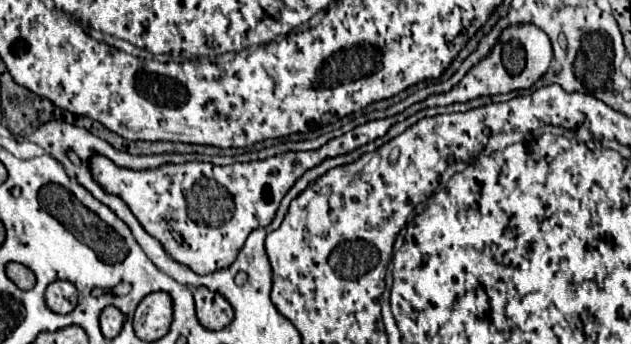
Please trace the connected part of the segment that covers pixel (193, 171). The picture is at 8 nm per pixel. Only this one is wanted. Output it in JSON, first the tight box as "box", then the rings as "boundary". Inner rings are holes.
{"box":[89,110,411,274],"boundary":[[[405,110],[389,118],[365,122],[314,151],[283,152],[245,164],[235,162],[229,166],[213,166],[209,162],[185,162],[151,170],[127,170],[115,166],[107,156],[95,154],[89,158],[89,168],[95,182],[107,194],[119,196],[139,220],[143,230],[159,240],[175,262],[191,268],[195,274],[211,274],[233,264],[251,230],[271,224],[281,198],[303,172],[329,157],[347,154],[371,140],[381,138],[393,124],[407,118],[409,114],[411,110]],[[187,190],[191,192],[187,194]],[[189,216],[195,222],[187,222]]]}

